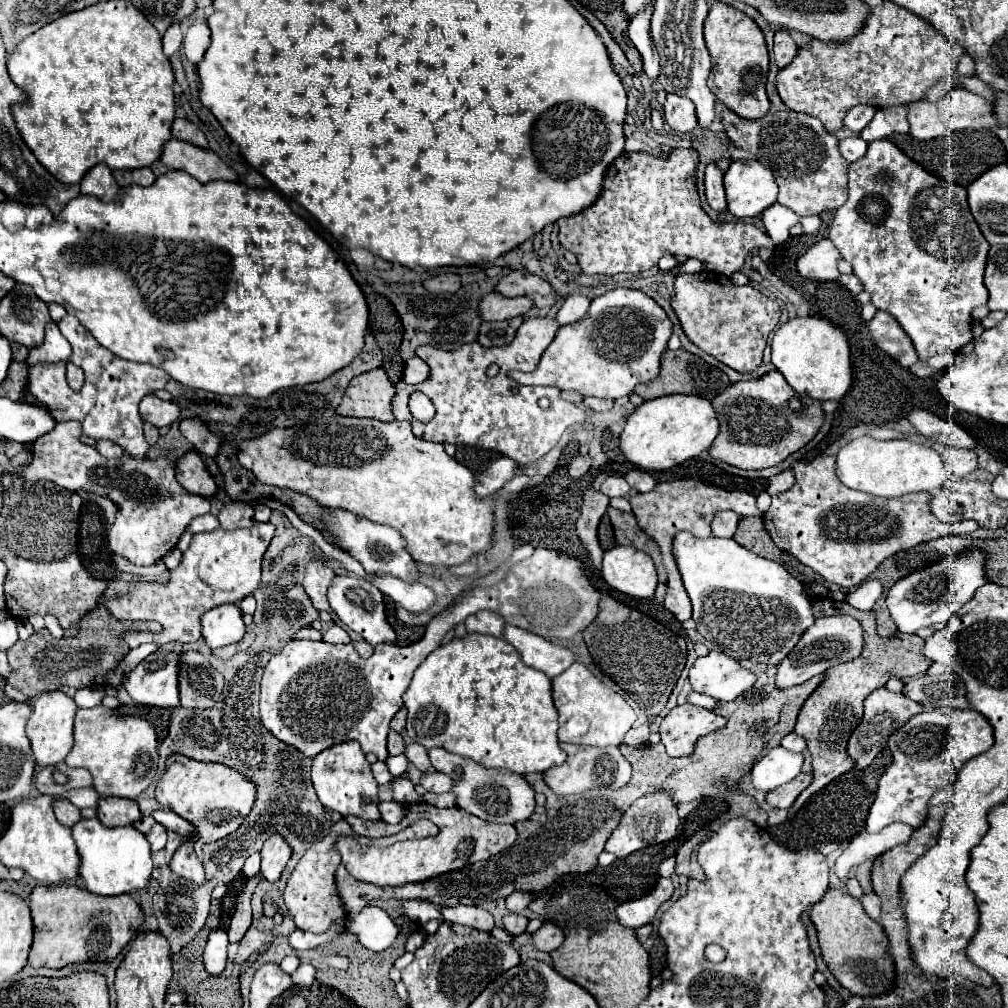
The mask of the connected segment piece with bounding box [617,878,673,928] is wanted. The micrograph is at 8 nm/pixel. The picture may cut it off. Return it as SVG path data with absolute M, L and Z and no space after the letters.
M659 878L651 894L619 904L617 918L627 928L641 928L655 918L659 906L667 902L671 896L673 896L673 882L669 878Z

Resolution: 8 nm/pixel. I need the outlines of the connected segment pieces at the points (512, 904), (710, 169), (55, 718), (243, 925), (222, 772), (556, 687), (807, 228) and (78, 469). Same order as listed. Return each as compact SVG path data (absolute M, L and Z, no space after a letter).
M525 890L513 892L513 894L509 894L509 898L505 898L507 908L509 908L511 912L523 912L523 910L529 906L531 900L533 900L533 894L529 894L529 892L525 892Z
M709 162L705 168L705 196L707 196L707 204L715 212L727 210L727 200L723 190L723 172L715 162Z
M61 690L45 692L33 700L33 714L27 722L27 736L31 740L37 764L49 766L49 764L59 764L65 760L65 756L73 748L73 720L77 710L79 708L75 700Z
M259 874L251 876L247 880L243 892L237 896L235 914L233 914L231 926L229 926L229 942L239 942L251 926L251 920L253 920L253 916L251 916L251 894L253 894L257 882L259 882Z
M173 754L165 762L165 774L157 784L155 798L163 808L169 808L187 822L191 822L197 828L199 840L217 842L223 836L237 830L237 826L251 812L255 802L255 786L229 766L197 762Z
M573 662L569 670L561 672L553 682L553 702L559 712L559 742L571 742L571 744L583 744L583 746L617 746L623 742L623 736L635 722L633 708L613 692L609 686L605 686L599 678L595 678L585 664Z
M807 216L807 218L801 218L799 224L803 226L805 234L815 234L821 226L821 220L819 220L819 216Z
M79 422L57 424L49 434L43 434L41 438L37 438L33 442L33 458L25 466L17 468L17 476L21 476L27 482L49 480L49 482L55 482L61 488L67 488L73 492L87 490L87 492L99 492L99 494L111 498L119 506L117 520L111 526L111 550L113 550L113 554L119 554L137 566L155 564L157 560L161 560L167 554L167 550L173 550L177 546L177 542L179 542L181 534L185 532L187 524L191 522L191 518L209 512L209 500L191 498L191 494L179 482L175 482L175 472L173 472L175 462L173 460L167 460L167 458L139 460L139 458L131 458L127 454L123 454L121 458L109 460L109 458L101 456L93 446L83 444L79 438L81 438L81 424Z

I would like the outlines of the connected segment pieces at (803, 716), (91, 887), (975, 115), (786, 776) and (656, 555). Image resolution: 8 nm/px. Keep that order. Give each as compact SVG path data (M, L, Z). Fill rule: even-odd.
M825 598L825 600L813 602L813 612L815 612L815 616L833 616L833 614L855 616L861 622L861 626L865 628L865 648L857 660L829 668L825 672L827 674L825 682L815 690L815 694L811 694L807 698L805 706L799 712L795 732L805 738L807 748L813 756L813 782L809 784L805 794L801 794L797 798L797 802L789 808L789 818L795 816L795 812L803 806L803 802L811 794L819 792L829 782L833 782L835 778L839 778L841 774L852 769L854 760L847 755L847 742L849 742L849 736L853 734L853 730L861 722L863 700L867 698L867 694L873 692L877 686L883 686L891 674L895 674L897 678L903 680L903 678L927 672L927 668L933 664L929 658L923 656L923 644L925 642L919 636L895 632L889 638L881 638L875 630L875 614L871 610L861 612L861 610L849 606L847 602L835 602L835 600Z
M79 820L73 828L73 840L81 854L81 878L89 892L99 896L117 896L143 890L151 880L151 848L145 836L133 826L125 828L107 828L99 820Z
M953 88L947 96L939 100L941 120L947 130L989 130L997 126L993 104L985 98L965 90Z
M781 746L769 750L751 768L751 784L761 792L771 792L785 782L791 782L801 772L803 756Z
M609 508L607 510L609 518L611 518L611 524L615 528L615 540L617 544L629 544L637 550L643 550L647 552L653 562L655 562L655 568L657 568L657 576L659 576L659 582L667 582L667 570L663 566L663 558L661 558L661 550L657 546L657 542L653 538L649 538L637 524L635 516L633 514L627 514L627 512L621 512L621 510L615 510L615 508Z

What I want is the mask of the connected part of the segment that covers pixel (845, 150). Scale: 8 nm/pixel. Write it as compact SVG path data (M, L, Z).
M853 136L853 138L845 138L839 142L839 148L841 148L841 154L847 162L855 162L859 158L865 156L867 152L867 144L863 142L861 136Z

